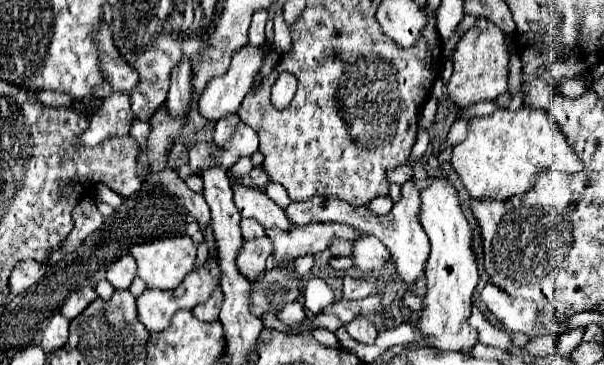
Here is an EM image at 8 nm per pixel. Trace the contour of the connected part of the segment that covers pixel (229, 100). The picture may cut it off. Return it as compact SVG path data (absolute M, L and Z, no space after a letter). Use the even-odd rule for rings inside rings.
M269 20L267 22L267 28L269 28L269 32L267 32L267 36L269 36L269 42L267 44L263 44L263 46L257 46L257 48L251 48L249 44L245 46L245 48L241 48L241 52L237 52L235 56L233 56L233 60L231 60L231 66L229 66L229 72L225 74L225 76L219 76L217 80L211 80L209 84L207 84L207 88L203 90L203 94L201 94L201 98L199 98L199 114L203 116L203 118L207 118L207 120L211 120L211 122L217 122L219 118L223 118L223 116L229 116L229 114L235 114L237 110L239 110L239 106L241 106L241 102L243 102L243 98L249 94L249 90L251 90L251 86L253 86L253 76L259 72L259 68L261 68L261 64L263 64L263 60L265 60L265 56L267 56L267 52L269 52L269 46L271 46L271 40L273 40L273 22Z

